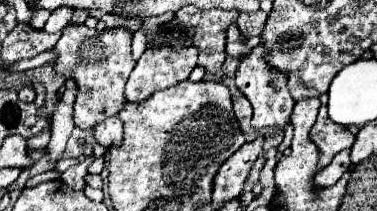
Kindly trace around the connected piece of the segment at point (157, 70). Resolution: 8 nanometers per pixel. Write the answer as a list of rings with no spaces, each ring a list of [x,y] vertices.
[[[160,46],[160,48],[148,48],[142,58],[136,62],[128,84],[126,84],[126,100],[128,102],[144,102],[146,98],[150,98],[154,92],[162,90],[162,88],[170,88],[172,84],[178,84],[182,80],[186,80],[190,76],[190,72],[196,68],[198,64],[198,50],[194,46],[178,46],[177,49],[172,46]]]

